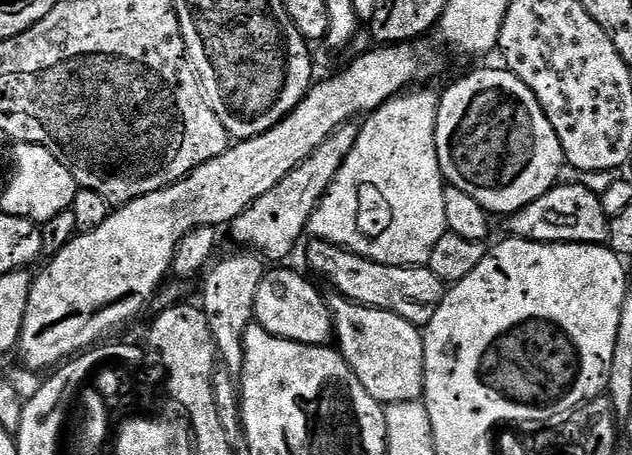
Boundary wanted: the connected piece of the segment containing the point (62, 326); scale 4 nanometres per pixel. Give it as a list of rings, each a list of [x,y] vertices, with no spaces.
[[[425,41],[377,45],[372,49],[374,51],[363,52],[350,67],[343,68],[338,75],[333,75],[322,83],[321,80],[314,82],[301,104],[286,119],[279,121],[279,125],[267,129],[267,133],[234,142],[219,157],[194,167],[193,172],[178,183],[118,206],[109,214],[107,221],[99,225],[99,229],[74,235],[62,251],[56,252],[50,258],[53,260],[41,272],[36,272],[31,297],[27,301],[27,313],[23,317],[19,344],[22,361],[33,371],[41,371],[44,367],[53,369],[62,361],[68,361],[78,353],[92,348],[98,341],[104,340],[101,339],[104,335],[109,335],[116,327],[123,326],[148,303],[150,306],[159,288],[166,282],[165,274],[170,274],[173,254],[179,241],[184,235],[191,233],[191,229],[220,228],[221,223],[232,224],[233,219],[243,213],[243,209],[263,197],[263,193],[275,189],[275,185],[279,185],[279,181],[283,181],[283,177],[287,177],[291,169],[299,166],[335,129],[358,117],[368,116],[378,107],[382,107],[388,99],[394,99],[406,89],[420,84],[417,83],[420,79],[435,78],[445,67],[444,59],[437,55],[433,48],[428,47]]]

